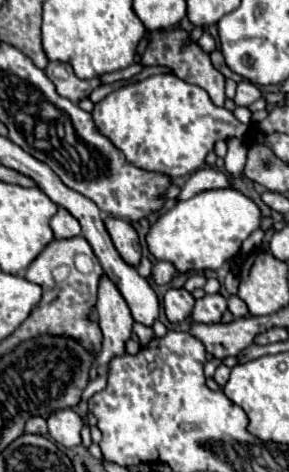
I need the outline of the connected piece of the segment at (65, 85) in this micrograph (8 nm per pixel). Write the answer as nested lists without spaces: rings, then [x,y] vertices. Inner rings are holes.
[[[49,61],[45,73],[53,81],[53,85],[57,87],[57,93],[67,97],[69,101],[75,101],[75,103],[79,103],[83,97],[89,97],[89,93],[93,89],[101,87],[99,79],[79,79],[79,77],[75,77],[71,65],[61,63],[61,61]]]

